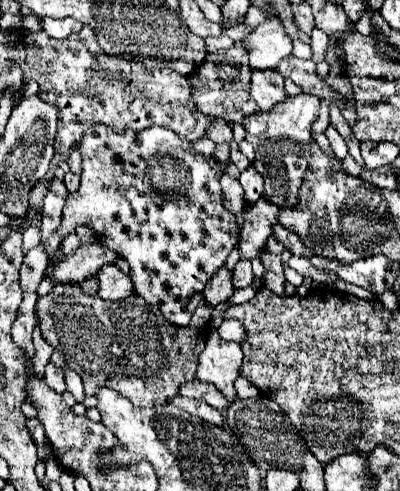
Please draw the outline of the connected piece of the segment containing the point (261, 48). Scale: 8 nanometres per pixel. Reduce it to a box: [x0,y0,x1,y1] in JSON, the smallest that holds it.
[242,5,292,70]

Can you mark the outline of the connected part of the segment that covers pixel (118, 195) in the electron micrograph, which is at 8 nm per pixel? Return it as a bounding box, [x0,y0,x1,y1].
[48,124,238,326]

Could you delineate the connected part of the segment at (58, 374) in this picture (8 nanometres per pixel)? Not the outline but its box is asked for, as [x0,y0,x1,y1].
[44,362,66,394]

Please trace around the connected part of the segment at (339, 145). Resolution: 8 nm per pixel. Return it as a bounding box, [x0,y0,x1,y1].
[324,126,348,160]

